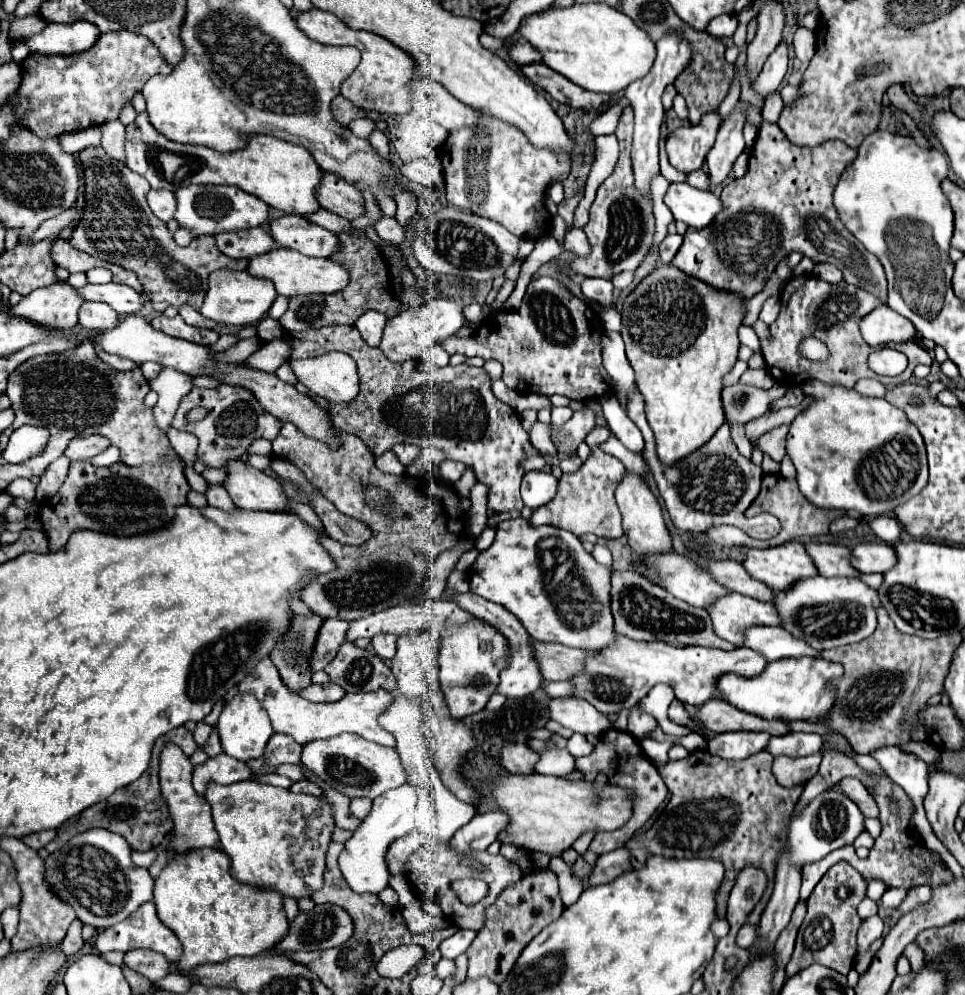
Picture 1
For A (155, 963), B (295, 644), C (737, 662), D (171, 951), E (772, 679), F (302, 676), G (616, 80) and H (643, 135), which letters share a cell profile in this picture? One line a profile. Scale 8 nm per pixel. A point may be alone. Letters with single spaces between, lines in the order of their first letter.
A
B F
C
D
E
G
H

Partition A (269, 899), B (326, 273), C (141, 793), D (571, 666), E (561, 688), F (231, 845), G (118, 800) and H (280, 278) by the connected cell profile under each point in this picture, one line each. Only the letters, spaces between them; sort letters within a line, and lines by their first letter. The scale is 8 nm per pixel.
A
B H
C G
D
E
F

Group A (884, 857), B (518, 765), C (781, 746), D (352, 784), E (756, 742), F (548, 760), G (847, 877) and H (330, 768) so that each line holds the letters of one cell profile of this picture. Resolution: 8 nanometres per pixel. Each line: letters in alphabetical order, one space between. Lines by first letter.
A
B
C
D H
E
F
G

